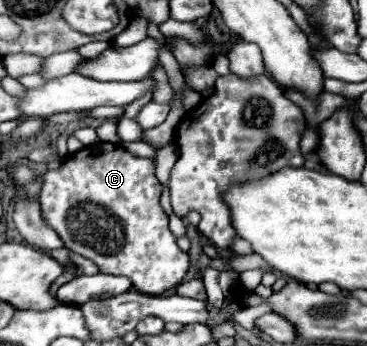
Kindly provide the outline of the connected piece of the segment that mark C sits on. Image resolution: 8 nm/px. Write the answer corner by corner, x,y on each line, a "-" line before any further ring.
99,142
67,156
59,170
49,170
45,174
41,208
43,218
61,236
63,244
95,262
99,272
125,276
143,294
163,294
185,278
189,270
189,254
177,246
177,238
169,230
169,216
159,204
161,192
163,186
155,178
155,162
151,158
139,158
129,154
123,146

